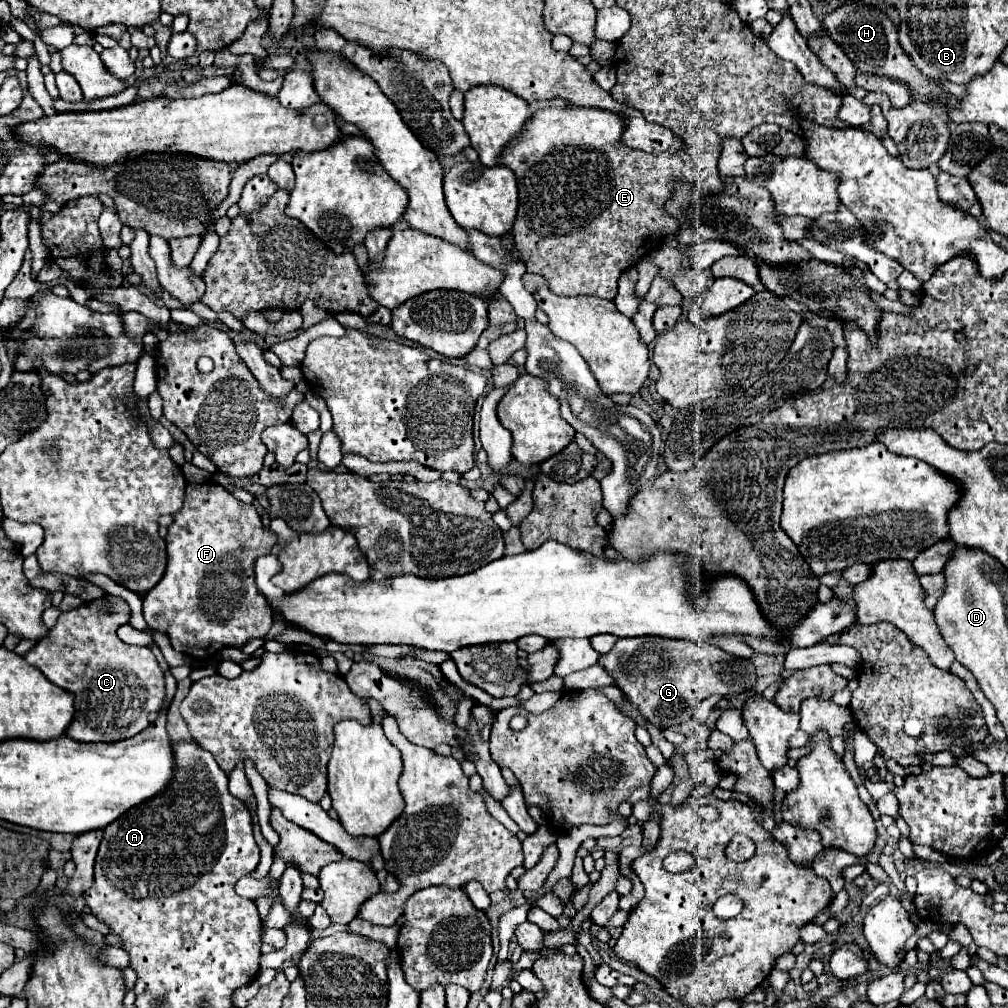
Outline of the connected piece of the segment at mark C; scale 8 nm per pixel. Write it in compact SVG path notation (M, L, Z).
M105 595L105 601L111 603L109 611L103 607L103 599L95 599L61 613L47 638L25 655L25 659L51 683L73 695L75 715L65 735L85 743L135 737L149 727L147 715L159 711L165 699L163 673L151 649L125 645L117 637L117 627L129 623L129 605L121 597L111 595Z

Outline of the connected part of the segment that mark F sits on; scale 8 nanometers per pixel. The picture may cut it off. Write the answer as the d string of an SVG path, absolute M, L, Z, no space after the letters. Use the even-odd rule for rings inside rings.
M189 483L185 489L183 507L173 515L173 523L169 525L165 541L169 555L167 569L159 585L143 595L143 615L151 629L165 631L169 635L175 651L187 653L195 659L211 659L223 647L243 647L249 639L263 637L271 629L273 613L267 605L267 599L255 585L255 559L271 553L271 547L275 545L275 533L263 527L253 505L235 499L217 483ZM233 565L237 567L235 573L227 569Z

